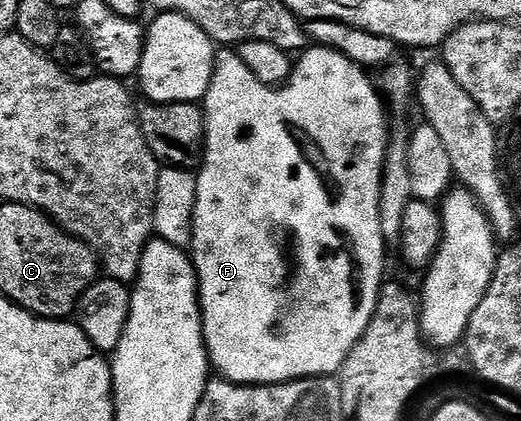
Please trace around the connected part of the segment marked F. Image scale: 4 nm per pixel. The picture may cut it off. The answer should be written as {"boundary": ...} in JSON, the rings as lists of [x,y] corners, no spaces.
{"boundary":[[[311,45],[298,56],[297,62],[291,68],[291,75],[287,82],[282,85],[268,85],[257,81],[253,73],[241,61],[238,53],[231,49],[219,49],[215,52],[215,72],[211,78],[211,84],[207,94],[201,100],[203,116],[205,117],[205,145],[203,146],[203,163],[197,168],[197,201],[193,213],[193,229],[191,230],[190,254],[193,256],[195,274],[199,280],[199,310],[203,313],[203,344],[207,346],[207,357],[212,368],[215,367],[220,376],[234,383],[288,383],[294,379],[312,379],[318,375],[338,376],[343,363],[349,357],[353,345],[365,333],[373,313],[377,309],[377,297],[379,290],[383,287],[385,276],[383,276],[383,262],[387,259],[389,248],[383,242],[381,233],[381,185],[383,184],[383,166],[387,160],[387,148],[389,146],[389,131],[387,135],[387,111],[384,96],[380,88],[371,84],[371,79],[366,70],[358,67],[349,57],[341,52],[334,51],[328,47]]]}

